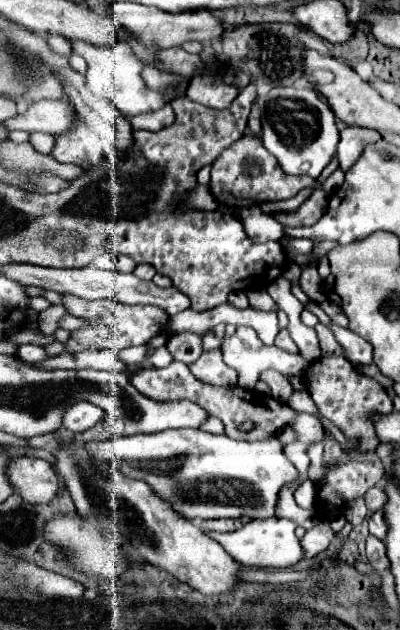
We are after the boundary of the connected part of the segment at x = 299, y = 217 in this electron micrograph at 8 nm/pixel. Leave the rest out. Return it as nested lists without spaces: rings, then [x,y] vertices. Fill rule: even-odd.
[[[318,188],[298,210],[294,212],[286,212],[284,216],[280,214],[280,224],[292,224],[292,226],[312,226],[316,224],[316,220],[320,220],[320,216],[326,210],[326,194],[322,192],[322,188]]]

